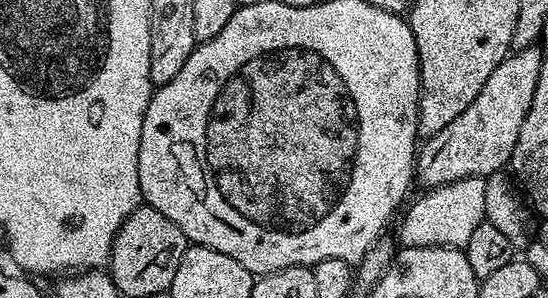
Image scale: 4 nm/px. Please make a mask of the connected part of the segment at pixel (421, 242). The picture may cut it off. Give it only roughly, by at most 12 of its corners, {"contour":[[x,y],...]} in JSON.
{"contour":[[485,179],[405,205],[397,243],[465,249],[484,221]]}

